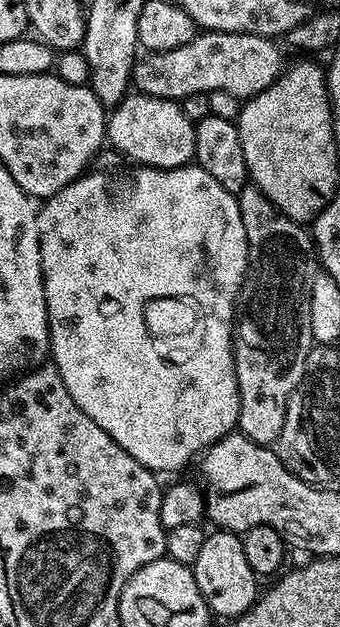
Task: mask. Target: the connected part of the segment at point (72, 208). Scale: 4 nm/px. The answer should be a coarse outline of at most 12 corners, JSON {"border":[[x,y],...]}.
{"border":[[206,169],[36,212],[50,359],[153,473],[238,427],[248,268]]}

